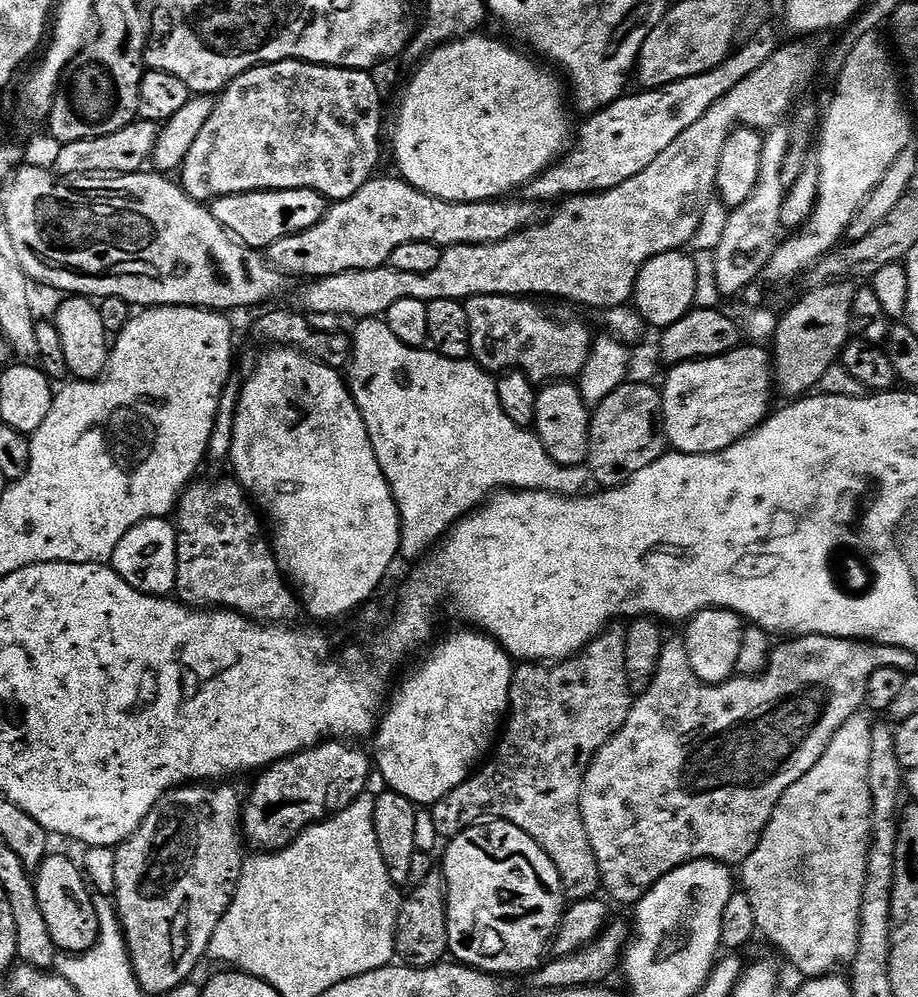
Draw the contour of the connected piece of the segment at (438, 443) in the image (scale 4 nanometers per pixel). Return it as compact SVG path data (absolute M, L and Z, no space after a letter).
M364 318L359 321L356 329L351 329L352 358L346 372L346 383L351 391L354 402L366 422L366 430L370 434L370 442L374 446L374 454L378 458L378 466L382 466L382 474L390 486L400 511L400 556L403 559L419 561L433 546L439 545L452 527L464 519L469 512L476 511L497 490L523 490L525 492L557 492L559 496L578 496L585 491L584 483L589 483L591 472L586 464L578 467L560 467L550 454L546 454L546 446L542 446L540 437L535 431L519 428L506 418L502 411L502 402L498 402L498 390L493 373L484 371L475 360L451 360L445 356L424 348L411 348L398 338L394 338L394 330L390 330L387 319Z

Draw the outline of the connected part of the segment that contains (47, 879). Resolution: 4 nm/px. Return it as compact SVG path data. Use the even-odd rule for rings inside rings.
M49 854L35 869L34 879L38 907L42 910L42 918L46 918L46 930L50 930L54 946L64 954L88 954L84 952L90 951L100 936L100 916L96 913L93 893L81 865L68 856Z

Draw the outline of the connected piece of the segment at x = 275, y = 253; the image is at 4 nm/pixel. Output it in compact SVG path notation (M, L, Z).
M384 176L381 180L379 178L368 180L366 186L358 190L358 194L345 200L335 201L325 211L324 217L314 226L310 226L310 230L302 230L298 234L287 236L271 244L266 250L268 263L289 277L308 276L304 278L333 276L350 270L383 268L388 264L390 254L394 254L398 246L406 246L406 242L430 242L437 244L441 250L463 244L493 244L518 234L524 228L531 228L542 216L541 205L533 204L532 201L523 198L454 202L434 198L418 190L413 184L407 184L402 178L393 176Z

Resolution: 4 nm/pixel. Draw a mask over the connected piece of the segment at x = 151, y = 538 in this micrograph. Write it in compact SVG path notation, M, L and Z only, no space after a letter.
M171 519L143 520L134 526L118 542L114 550L110 567L117 572L127 584L134 586L142 594L171 597L176 590L178 574L178 554L176 553L176 526Z

